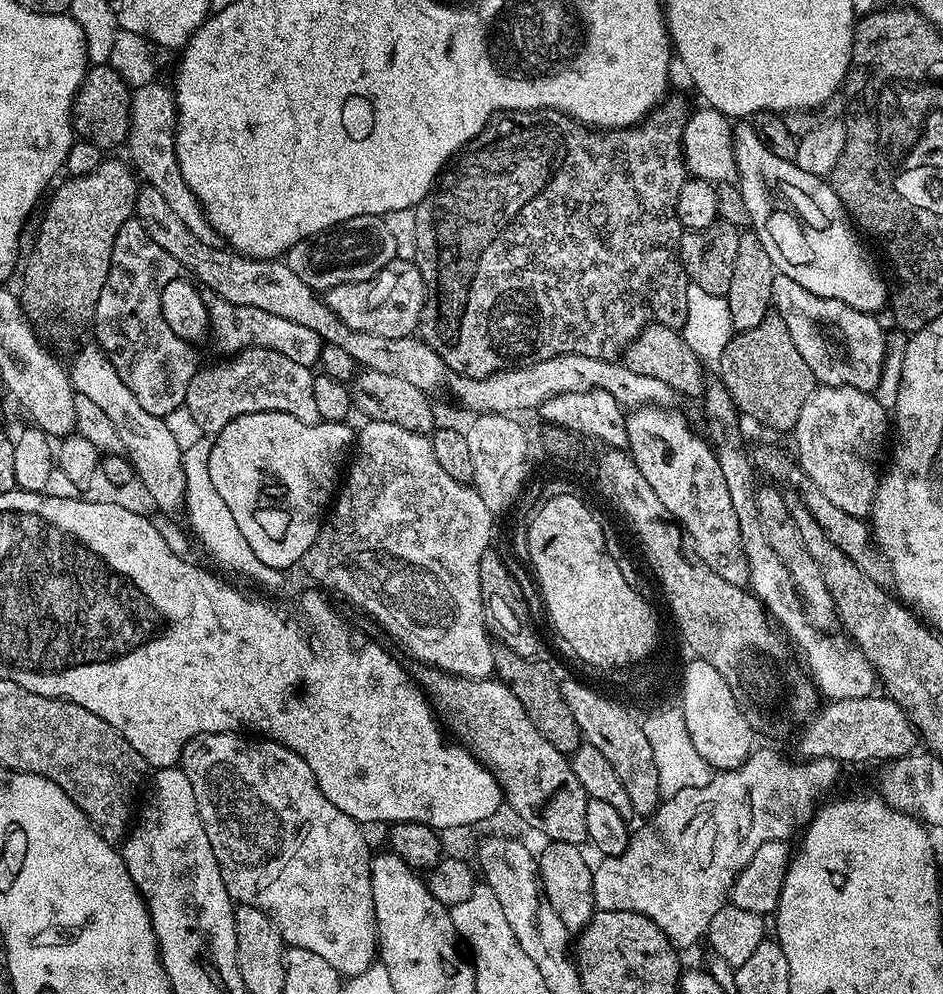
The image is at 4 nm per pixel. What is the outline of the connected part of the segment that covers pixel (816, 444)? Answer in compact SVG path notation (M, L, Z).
M820 384L798 416L794 429L798 454L796 458L801 469L815 485L826 493L834 506L846 510L851 516L867 517L872 511L872 499L876 497L878 471L876 463L880 460L880 447L884 444L884 435L890 432L890 412L876 401L870 392L863 392L850 386L830 386Z

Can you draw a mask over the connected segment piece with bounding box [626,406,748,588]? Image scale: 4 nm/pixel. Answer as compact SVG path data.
M655 406L633 408L626 416L626 434L628 435L627 451L632 461L642 470L642 478L650 482L654 494L674 514L677 522L696 547L696 553L718 574L718 578L726 578L734 586L744 588L748 584L748 563L742 550L742 538L738 534L738 514L734 514L734 505L730 502L730 494L726 490L726 478L722 478L722 466L718 466L716 452L703 440L684 420L675 416L675 411Z

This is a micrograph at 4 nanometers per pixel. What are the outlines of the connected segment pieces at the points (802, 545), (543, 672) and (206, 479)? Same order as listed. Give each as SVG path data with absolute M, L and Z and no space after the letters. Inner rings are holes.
M761 487L756 493L756 509L766 534L766 542L774 546L774 554L778 554L786 570L790 570L796 592L804 604L804 612L808 615L808 619L817 626L828 626L824 624L832 623L835 625L838 617L834 602L830 598L830 590L826 590L826 578L822 578L822 570L818 570L818 562L814 562L810 550L806 550L806 542L802 542L802 530L798 530L798 522L794 522L788 505L788 496L780 493L776 488Z
M499 642L493 643L492 653L494 654L493 673L518 698L525 707L530 722L534 722L534 726L538 726L538 730L548 739L550 746L554 746L559 752L565 754L575 752L582 743L580 727L578 722L574 722L574 718L562 698L560 680L552 673L551 666L536 656L514 654L510 650L510 646Z
M200 435L194 446L183 449L184 474L186 476L186 490L182 501L183 511L188 511L188 524L192 527L194 535L200 539L200 544L221 564L240 576L246 576L256 584L276 592L284 584L285 569L271 568L266 562L261 562L258 554L250 550L250 542L242 538L242 530L238 530L238 522L234 522L234 514L222 502L218 490L214 490L214 482L210 479L210 450L212 440L207 435Z

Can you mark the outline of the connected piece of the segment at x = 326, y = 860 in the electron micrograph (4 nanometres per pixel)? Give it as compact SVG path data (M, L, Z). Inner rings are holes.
M230 732L230 746L212 746L212 756L194 754L192 756L192 744L184 747L180 756L179 767L184 769L186 778L190 778L190 786L194 786L194 798L198 802L198 814L202 826L206 830L206 838L210 838L210 846L214 850L214 858L218 858L218 866L222 870L222 882L226 890L232 896L236 904L254 906L262 910L270 918L270 922L280 932L280 939L285 945L311 950L318 954L325 962L330 962L334 970L338 970L341 977L360 976L368 967L377 963L378 945L376 943L376 919L374 918L374 894L372 893L372 869L373 853L368 852L368 840L364 837L365 829L357 824L354 818L342 814L326 794L318 786L310 766L299 756L297 752L291 752L289 748L282 747L276 740L267 738L253 738L248 734Z

